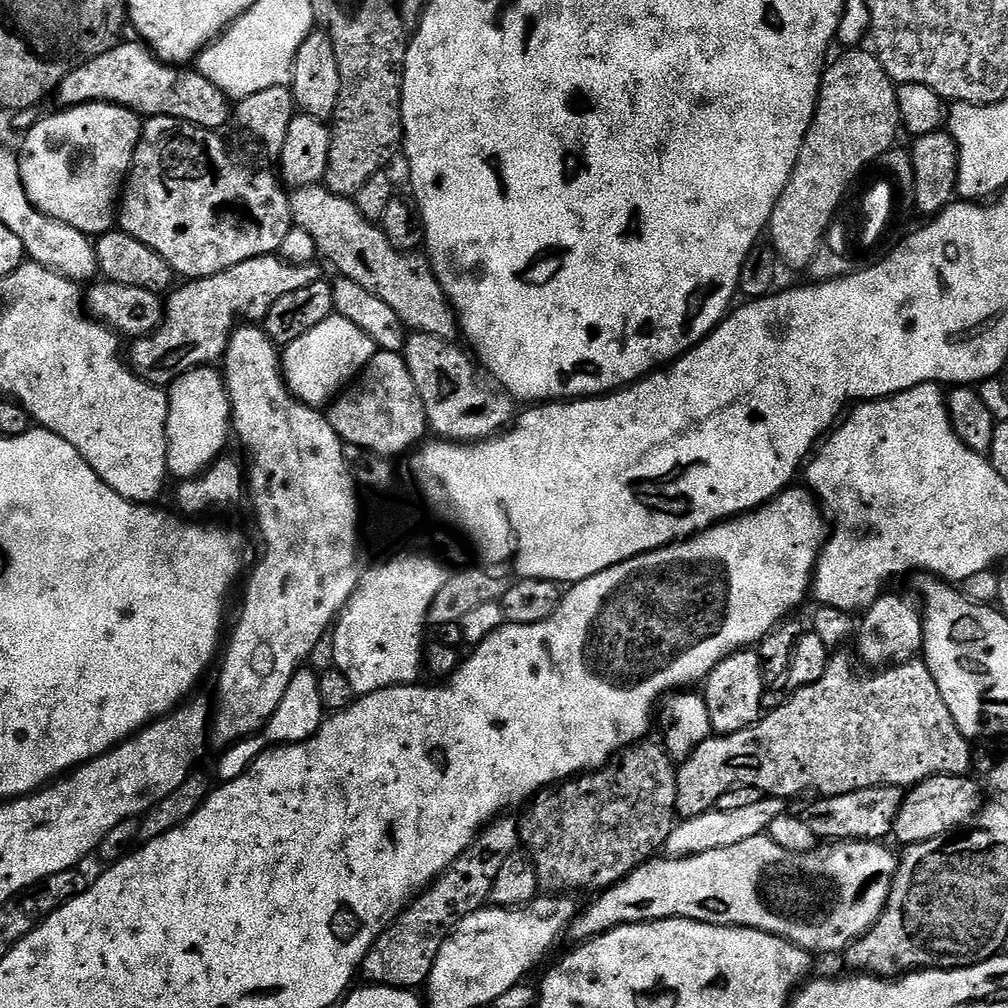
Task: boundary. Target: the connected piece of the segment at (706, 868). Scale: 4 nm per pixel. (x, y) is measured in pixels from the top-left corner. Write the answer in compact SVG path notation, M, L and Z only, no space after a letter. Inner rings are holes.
M767 834L746 838L746 842L737 842L734 846L726 846L723 850L706 850L706 854L694 854L693 856L677 856L675 858L653 858L646 864L635 868L626 879L620 880L613 888L605 888L595 897L596 901L588 909L581 911L570 925L570 936L576 942L593 940L595 936L600 936L604 932L609 932L615 928L620 928L623 924L646 924L650 920L693 920L703 924L713 924L714 926L730 926L731 928L753 928L762 930L766 934L774 934L783 940L789 940L794 946L804 948L810 953L837 952L843 953L858 938L866 935L870 929L876 925L878 918L884 913L884 907L890 896L892 883L896 877L896 865L898 863L897 853L884 848L883 843L869 842L866 840L850 840L847 842L824 842L811 852L791 852L778 842L774 842Z

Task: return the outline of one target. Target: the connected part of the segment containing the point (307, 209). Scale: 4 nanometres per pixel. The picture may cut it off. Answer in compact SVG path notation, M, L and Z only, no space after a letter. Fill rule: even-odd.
M323 183L291 189L288 201L293 225L314 238L317 253L325 256L343 279L358 282L362 290L370 290L374 298L382 298L402 318L405 329L434 334L443 340L457 339L457 314L423 251L403 252L390 246L379 223L367 220L355 199L334 194Z

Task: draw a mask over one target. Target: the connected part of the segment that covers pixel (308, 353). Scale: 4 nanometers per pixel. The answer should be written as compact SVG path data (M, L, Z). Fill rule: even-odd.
M333 315L326 318L326 322L318 322L310 334L302 334L298 342L290 342L282 352L282 367L284 380L292 395L296 396L303 404L324 406L329 403L345 386L353 383L356 377L364 371L364 367L370 362L370 358L378 351L376 344L354 326L354 322L346 322L346 318Z

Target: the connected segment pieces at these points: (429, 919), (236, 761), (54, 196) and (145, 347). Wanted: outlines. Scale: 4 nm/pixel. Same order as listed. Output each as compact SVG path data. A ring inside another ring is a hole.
M504 814L491 824L485 824L472 845L372 943L372 949L364 955L362 972L372 979L369 981L373 985L405 990L419 989L419 984L420 987L427 985L438 950L442 950L442 942L467 916L489 903L498 869L510 854L518 850L520 829L517 821L510 817Z
M301 670L296 673L296 677L290 682L290 686L286 690L286 698L282 698L282 702L278 706L278 710L270 718L270 722L264 728L262 735L257 734L251 738L245 738L238 744L231 745L223 753L224 761L220 764L220 780L227 782L236 776L241 776L244 769L249 764L254 763L260 757L260 753L264 751L267 743L272 746L282 744L301 744L306 738L310 738L320 729L321 724L326 719L326 710L322 706L322 698L318 694L318 686L316 685L318 676L314 671L307 672Z
M79 104L73 108L64 108L59 110L53 116L37 119L33 128L27 129L23 133L24 145L18 151L18 159L20 162L20 173L22 174L22 182L26 194L30 198L30 202L42 214L46 214L50 218L54 218L58 222L66 222L66 226L74 226L74 230L85 232L90 238L101 236L104 232L111 232L118 224L118 201L122 196L122 189L127 181L128 172L132 168L132 155L140 141L140 130L142 127L141 117L131 112L129 108L123 108L117 104Z
M273 254L250 258L246 262L238 262L238 266L230 266L230 270L222 270L213 276L203 276L200 280L181 283L184 285L181 288L179 285L167 297L164 304L164 321L156 327L151 336L139 337L133 343L136 345L132 348L132 360L130 356L132 371L141 376L147 384L168 386L191 368L203 368L219 361L228 348L228 339L231 338L232 329L237 327L238 322L263 322L266 314L270 314L270 306L274 306L274 302L278 302L282 294L291 294L294 290L310 286L310 282L321 279L322 272L318 265L316 262L291 264Z

